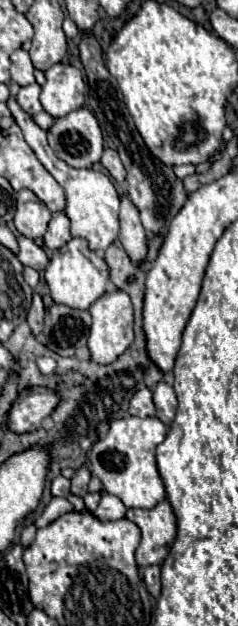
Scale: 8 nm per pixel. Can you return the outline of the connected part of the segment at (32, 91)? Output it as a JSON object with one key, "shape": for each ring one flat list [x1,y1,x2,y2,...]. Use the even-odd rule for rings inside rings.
{"shape":[[29,84,29,86,23,86,17,94,17,102,19,106,29,112,29,114,37,114,43,110,41,102,39,102,39,92,41,92,41,86,39,84]]}

